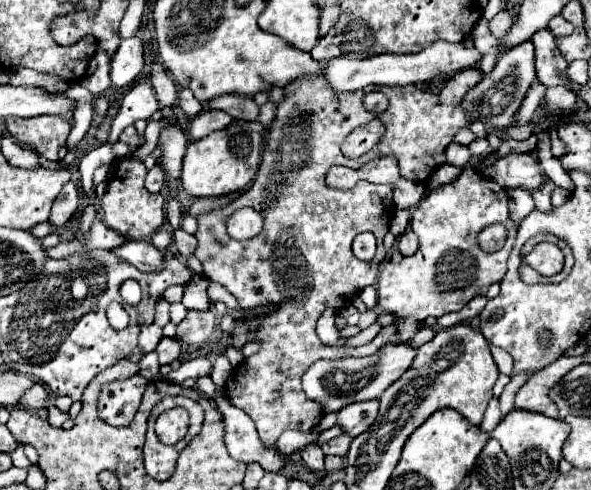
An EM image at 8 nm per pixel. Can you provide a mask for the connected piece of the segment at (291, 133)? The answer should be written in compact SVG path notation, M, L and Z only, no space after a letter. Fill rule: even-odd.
M323 76L293 80L289 88L283 88L285 98L277 104L277 114L267 130L265 150L263 150L261 166L259 166L253 186L245 194L241 194L237 200L233 200L225 210L213 210L213 212L197 216L199 228L195 232L195 238L199 240L199 246L195 248L195 256L201 260L205 268L203 274L209 280L225 286L237 298L241 308L257 308L269 302L281 304L281 310L273 310L259 324L255 340L261 344L261 348L259 352L255 352L251 358L245 360L245 376L243 376L243 364L241 364L241 378L239 378L239 366L237 366L231 374L231 380L227 380L225 384L225 394L229 402L241 408L255 422L261 442L269 448L275 446L283 430L311 430L313 426L319 424L323 416L321 404L305 398L305 392L301 388L301 376L313 362L341 360L349 356L361 358L361 356L369 356L377 352L385 342L399 342L395 324L383 327L373 341L357 348L327 346L321 340L317 340L317 334L315 334L317 318L327 308L343 308L365 286L377 284L379 264L387 258L383 236L389 232L389 222L395 214L393 186L375 186L369 182L357 182L351 190L335 190L325 184L325 176L331 166L359 168L367 160L371 160L371 158L355 158L355 160L345 158L341 154L341 142L353 128L363 126L378 117L363 108L363 98L375 89L375 86L367 86L350 92L335 92L331 90L331 86L325 82ZM245 206L257 208L257 212L265 216L265 226L261 234L257 234L257 238L249 238L241 242L241 240L229 238L225 230L225 222L229 214ZM361 232L373 232L377 238L377 256L371 262L363 262L355 258L355 254L351 252L351 242Z

